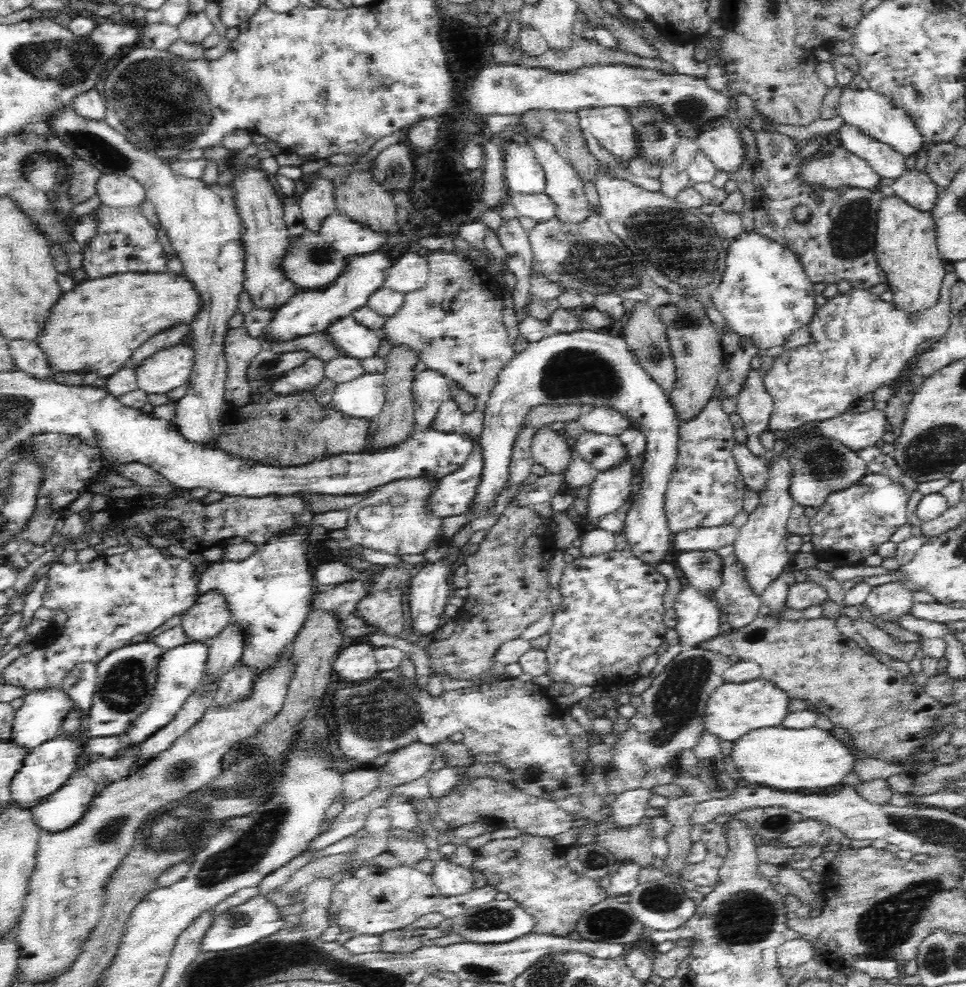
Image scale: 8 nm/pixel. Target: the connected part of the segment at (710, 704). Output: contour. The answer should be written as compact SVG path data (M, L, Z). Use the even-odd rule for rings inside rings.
M761 678L742 683L725 683L710 694L704 708L702 725L705 732L718 739L734 742L747 732L779 726L789 714L788 707L789 699L786 694Z

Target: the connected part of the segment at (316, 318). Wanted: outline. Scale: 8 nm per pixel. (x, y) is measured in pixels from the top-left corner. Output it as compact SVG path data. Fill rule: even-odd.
M378 251L362 258L347 258L348 268L346 276L338 278L338 282L323 293L306 292L301 290L298 295L290 299L288 304L281 306L266 324L264 334L260 336L266 348L290 344L292 340L300 340L305 336L325 333L334 323L347 316L352 316L360 308L367 306L370 296L376 294L385 282L386 271L392 260L386 253Z

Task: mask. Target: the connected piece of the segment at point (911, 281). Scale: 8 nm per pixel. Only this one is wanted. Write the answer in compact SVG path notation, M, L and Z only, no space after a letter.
M885 190L875 217L875 254L883 276L888 282L889 290L894 294L893 303L902 310L922 310L930 308L938 299L942 280L950 266L941 260L937 250L937 235L935 221L931 212L921 212L910 206L906 200L900 198L893 191Z

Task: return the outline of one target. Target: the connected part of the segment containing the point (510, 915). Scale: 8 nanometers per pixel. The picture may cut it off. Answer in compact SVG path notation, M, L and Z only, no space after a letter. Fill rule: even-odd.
M494 899L486 904L466 909L463 914L450 917L450 924L452 926L447 929L448 934L460 934L464 938L464 942L476 945L497 945L512 942L532 933L534 926L532 917L526 914L516 901L510 899Z

